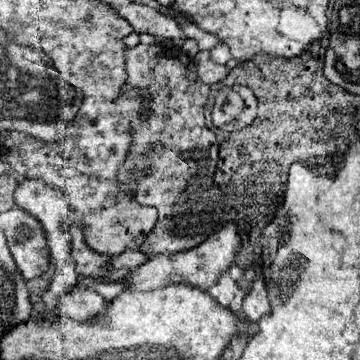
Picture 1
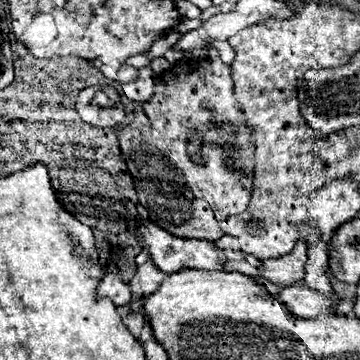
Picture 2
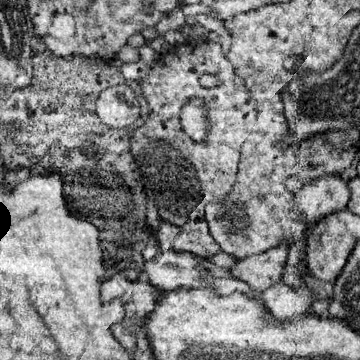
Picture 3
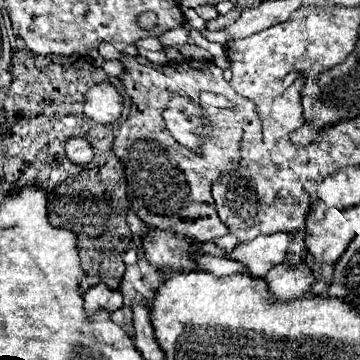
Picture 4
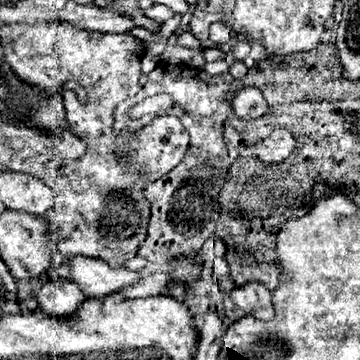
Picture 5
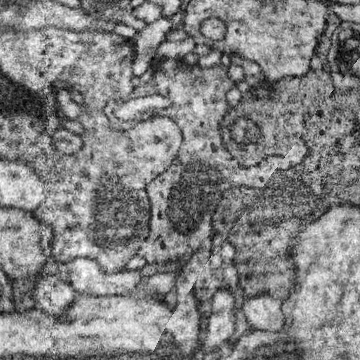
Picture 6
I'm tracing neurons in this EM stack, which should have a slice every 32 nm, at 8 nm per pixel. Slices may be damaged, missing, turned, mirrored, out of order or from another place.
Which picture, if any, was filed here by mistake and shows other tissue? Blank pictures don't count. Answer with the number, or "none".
none

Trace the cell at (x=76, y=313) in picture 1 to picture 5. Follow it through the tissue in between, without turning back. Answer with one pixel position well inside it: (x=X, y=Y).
(x=61, y=297)

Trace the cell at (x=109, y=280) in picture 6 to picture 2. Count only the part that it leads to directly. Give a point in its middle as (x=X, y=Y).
(x=281, y=271)

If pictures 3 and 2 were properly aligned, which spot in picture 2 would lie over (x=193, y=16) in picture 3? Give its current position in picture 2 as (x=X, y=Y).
(x=192, y=33)

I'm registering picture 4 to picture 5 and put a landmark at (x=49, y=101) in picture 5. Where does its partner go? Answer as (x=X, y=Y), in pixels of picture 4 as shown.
(x=317, y=90)

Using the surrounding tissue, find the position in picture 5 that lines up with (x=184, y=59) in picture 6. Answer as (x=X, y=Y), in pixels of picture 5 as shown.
(x=192, y=62)

